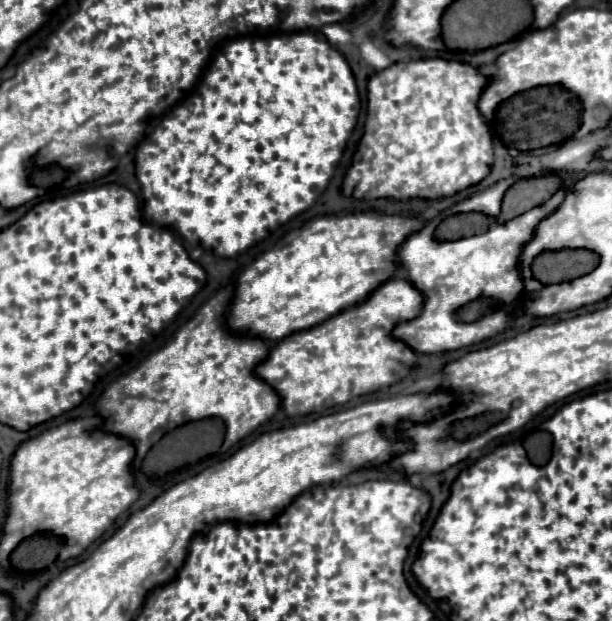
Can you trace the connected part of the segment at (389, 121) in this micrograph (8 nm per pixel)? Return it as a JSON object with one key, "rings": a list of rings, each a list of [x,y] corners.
{"rings":[[[441,58],[399,62],[371,76],[367,84],[365,132],[359,140],[357,152],[353,154],[351,168],[343,178],[343,194],[361,200],[439,200],[479,184],[489,174],[493,164],[491,132],[477,110],[483,86],[485,78],[479,76],[473,66]]]}

